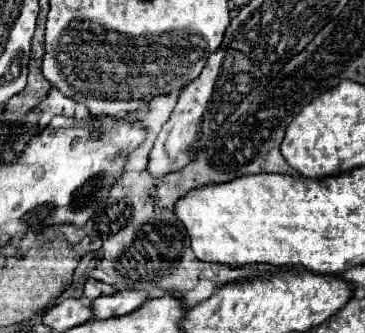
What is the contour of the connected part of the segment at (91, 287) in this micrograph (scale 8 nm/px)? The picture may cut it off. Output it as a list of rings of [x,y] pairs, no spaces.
[[[90,279],[90,281],[86,281],[86,285],[84,285],[84,297],[90,299],[90,301],[94,301],[96,297],[102,297],[102,295],[112,295],[114,291],[116,291],[116,289],[114,289],[112,285],[102,283],[102,281],[96,281],[96,279]]]

